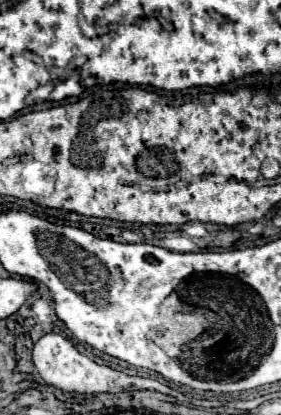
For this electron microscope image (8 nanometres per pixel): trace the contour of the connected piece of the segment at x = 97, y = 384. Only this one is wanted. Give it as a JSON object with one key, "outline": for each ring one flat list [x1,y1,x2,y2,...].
{"outline":[[48,333,34,343,32,361,36,365,36,371,40,373,40,377,48,385,58,387,58,389,68,391,68,393,118,393,118,391,132,391,132,389,154,389,154,391,160,391,164,395,172,395,176,399,184,397,178,389,174,389,174,387,170,387,158,379,130,377,130,375,120,373,112,367,98,365,92,359,88,359,86,355,78,353,76,347,68,339,64,339,62,335,56,335,56,333]]}

